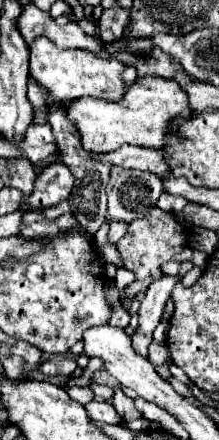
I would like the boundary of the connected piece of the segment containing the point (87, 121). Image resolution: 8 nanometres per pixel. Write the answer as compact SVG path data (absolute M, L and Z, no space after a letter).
M140 77L136 83L126 85L124 97L120 101L106 101L98 97L82 97L74 101L56 101L62 109L66 109L66 117L72 125L76 125L80 133L80 141L84 151L88 153L110 153L124 143L138 147L162 149L166 141L166 129L172 119L188 117L190 105L186 103L186 93L178 87L178 83L158 77Z

